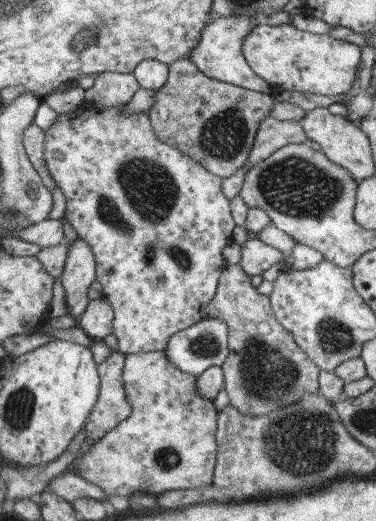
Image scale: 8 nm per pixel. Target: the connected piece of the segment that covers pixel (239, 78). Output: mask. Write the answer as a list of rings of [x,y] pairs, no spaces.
[[[233,16],[214,18],[208,23],[201,45],[193,52],[191,60],[193,63],[210,78],[241,86],[242,88],[253,90],[259,93],[276,95],[278,91],[270,86],[270,83],[259,77],[249,65],[245,57],[245,40],[250,36],[250,33],[260,25],[263,16]]]

